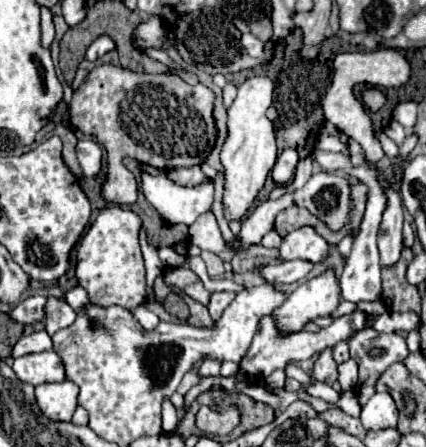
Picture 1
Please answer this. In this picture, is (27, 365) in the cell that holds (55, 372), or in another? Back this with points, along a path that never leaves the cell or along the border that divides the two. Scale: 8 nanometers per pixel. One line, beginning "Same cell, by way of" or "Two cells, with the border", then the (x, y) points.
Same cell, by way of (39, 371)

